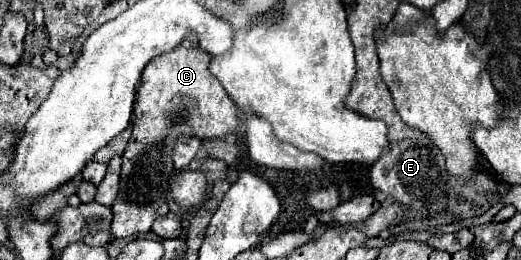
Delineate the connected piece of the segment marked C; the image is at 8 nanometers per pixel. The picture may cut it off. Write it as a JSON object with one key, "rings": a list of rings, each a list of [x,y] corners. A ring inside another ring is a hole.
{"rings":[[[193,34],[169,54],[161,54],[145,66],[131,124],[133,134],[123,152],[119,194],[111,206],[111,232],[115,238],[147,234],[153,222],[169,212],[167,188],[173,174],[173,146],[179,136],[213,140],[239,128],[237,106],[227,98],[221,82],[209,72],[209,54],[197,46]]]}

